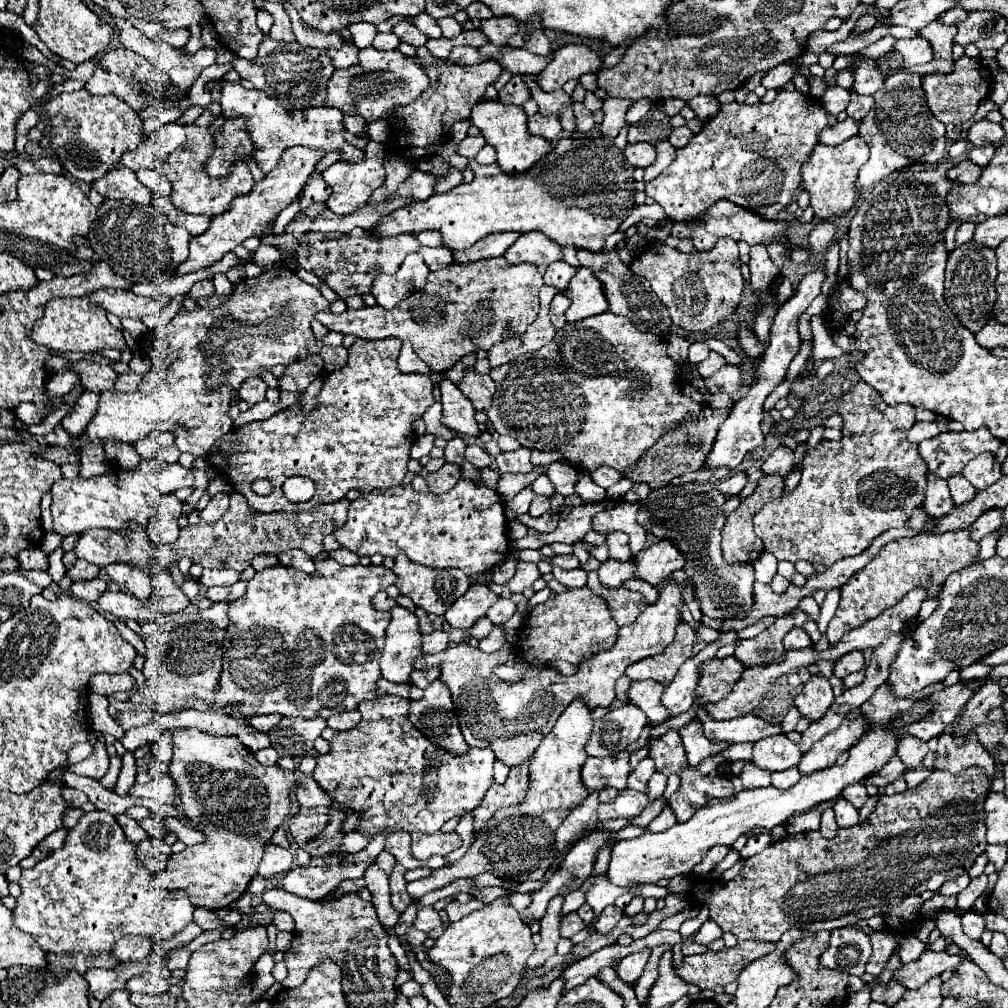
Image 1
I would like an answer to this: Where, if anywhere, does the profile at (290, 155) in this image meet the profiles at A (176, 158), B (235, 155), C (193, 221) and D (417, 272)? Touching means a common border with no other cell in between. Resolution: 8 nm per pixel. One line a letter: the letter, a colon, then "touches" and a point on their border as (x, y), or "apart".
A: touches (232, 201)
B: apart
C: touches (204, 230)
D: apart

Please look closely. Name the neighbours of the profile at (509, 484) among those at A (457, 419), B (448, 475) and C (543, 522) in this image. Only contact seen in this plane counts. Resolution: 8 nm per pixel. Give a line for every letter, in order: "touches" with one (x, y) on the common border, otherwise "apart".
A: apart
B: apart
C: apart

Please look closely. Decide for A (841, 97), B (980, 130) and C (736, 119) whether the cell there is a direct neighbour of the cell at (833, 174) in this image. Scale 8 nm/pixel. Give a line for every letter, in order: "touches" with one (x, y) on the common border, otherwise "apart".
A: apart
B: apart
C: touches (803, 163)

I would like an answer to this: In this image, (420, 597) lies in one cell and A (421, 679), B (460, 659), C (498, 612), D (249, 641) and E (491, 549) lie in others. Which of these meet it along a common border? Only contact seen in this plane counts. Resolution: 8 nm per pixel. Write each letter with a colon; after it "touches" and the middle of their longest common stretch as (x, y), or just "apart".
A: apart
B: apart
C: apart
D: touches (395, 576)
E: touches (431, 566)

